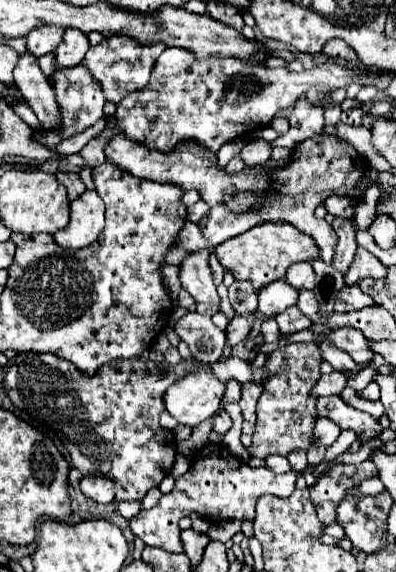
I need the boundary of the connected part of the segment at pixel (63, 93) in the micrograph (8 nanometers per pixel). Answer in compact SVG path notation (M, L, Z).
M77 64L77 68L57 68L51 74L51 84L57 96L57 106L59 106L59 128L55 130L47 130L45 126L39 126L37 130L33 130L33 140L39 142L41 146L57 146L61 144L65 138L71 138L83 130L87 130L89 126L93 126L101 116L103 116L103 92L101 86L93 80L93 76L89 76L87 68L83 64Z

